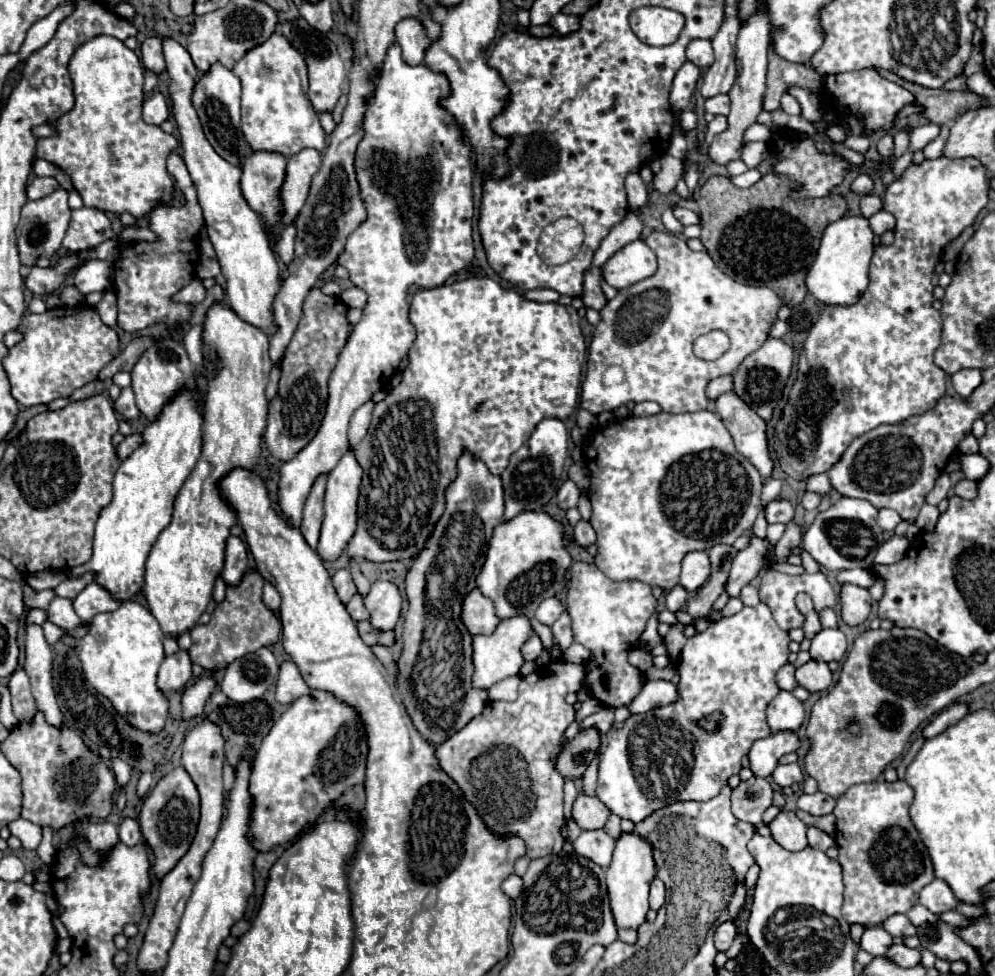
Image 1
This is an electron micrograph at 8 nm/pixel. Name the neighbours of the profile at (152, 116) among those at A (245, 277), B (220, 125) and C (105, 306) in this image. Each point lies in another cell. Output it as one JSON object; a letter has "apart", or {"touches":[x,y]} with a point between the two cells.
{"A":{"touches":[170,105]},"B":"apart","C":"apart"}

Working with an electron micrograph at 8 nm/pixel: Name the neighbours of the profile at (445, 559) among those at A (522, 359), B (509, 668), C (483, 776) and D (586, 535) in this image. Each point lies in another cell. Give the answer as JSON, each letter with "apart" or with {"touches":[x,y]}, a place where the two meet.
{"A":{"touches":[444,492]},"B":{"touches":[473,668]},"C":{"touches":[463,727]},"D":"apart"}

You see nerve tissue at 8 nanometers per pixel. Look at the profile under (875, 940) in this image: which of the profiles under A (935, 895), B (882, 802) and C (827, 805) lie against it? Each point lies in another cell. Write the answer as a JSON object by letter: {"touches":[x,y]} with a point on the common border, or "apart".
{"A":"apart","B":{"touches":[873,925]},"C":"apart"}

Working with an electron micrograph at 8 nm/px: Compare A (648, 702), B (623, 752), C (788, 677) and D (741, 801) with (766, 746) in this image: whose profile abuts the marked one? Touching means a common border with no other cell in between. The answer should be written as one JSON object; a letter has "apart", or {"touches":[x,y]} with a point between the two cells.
{"A":"apart","B":{"touches":[757,739]},"C":"apart","D":{"touches":[761,777]}}

